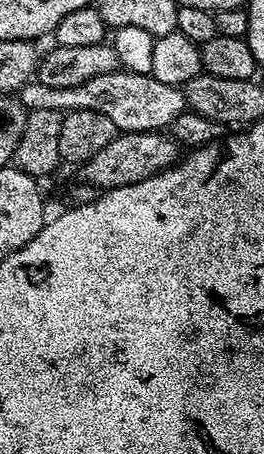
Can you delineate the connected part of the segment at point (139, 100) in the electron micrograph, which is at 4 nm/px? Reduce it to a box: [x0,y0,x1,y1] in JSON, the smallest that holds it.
[19,69,186,133]

